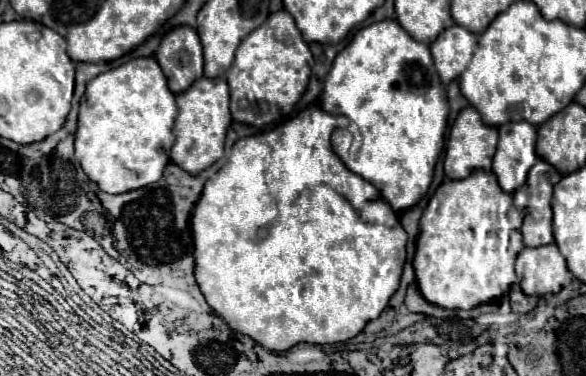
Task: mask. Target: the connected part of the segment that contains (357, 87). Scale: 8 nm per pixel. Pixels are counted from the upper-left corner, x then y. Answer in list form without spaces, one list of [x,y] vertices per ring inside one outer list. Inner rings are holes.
[[[384,19],[356,31],[332,63],[320,105],[330,115],[344,115],[349,119],[347,127],[334,129],[332,147],[352,173],[370,181],[396,213],[422,199],[432,181],[438,155],[444,149],[449,113],[446,89],[436,75],[426,43],[416,43],[416,39],[412,39],[394,19]]]

